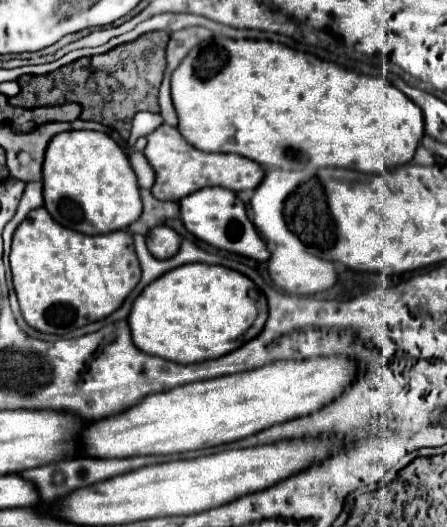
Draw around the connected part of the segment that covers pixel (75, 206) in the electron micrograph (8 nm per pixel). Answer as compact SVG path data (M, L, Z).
M91 130L59 132L51 138L43 162L43 198L55 222L83 234L125 230L141 214L139 186L127 160L127 148Z

